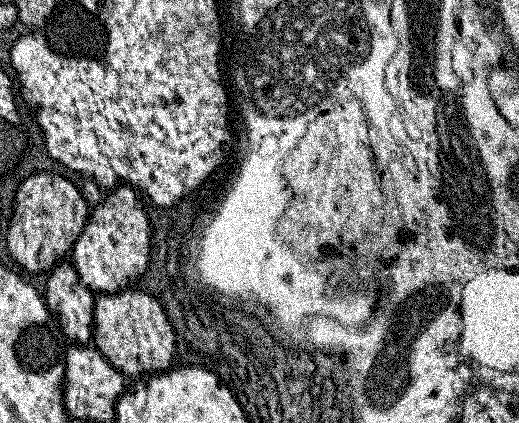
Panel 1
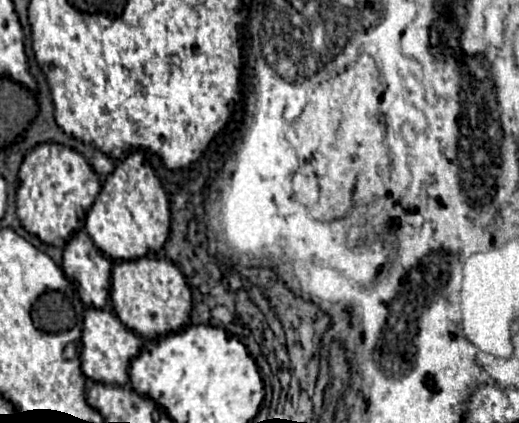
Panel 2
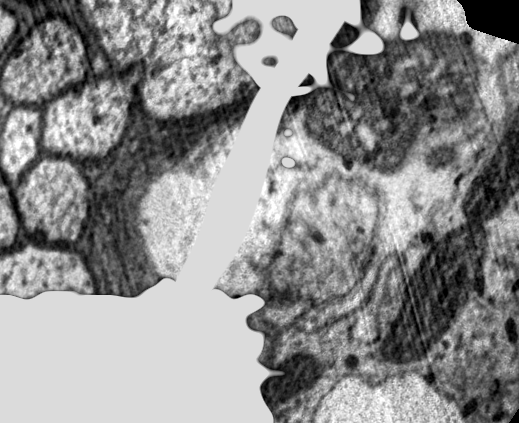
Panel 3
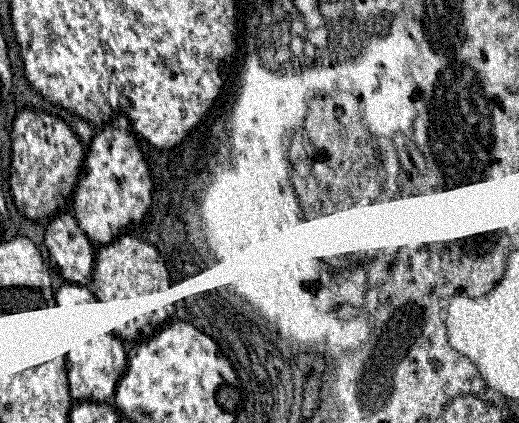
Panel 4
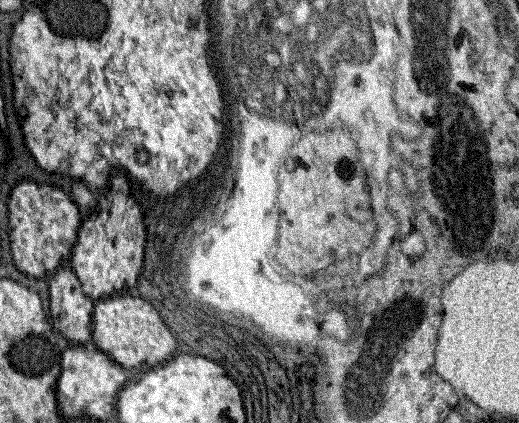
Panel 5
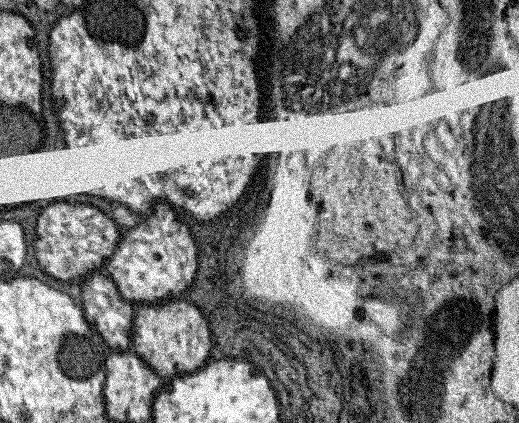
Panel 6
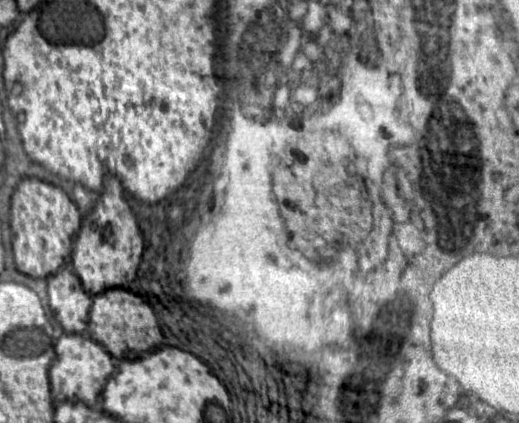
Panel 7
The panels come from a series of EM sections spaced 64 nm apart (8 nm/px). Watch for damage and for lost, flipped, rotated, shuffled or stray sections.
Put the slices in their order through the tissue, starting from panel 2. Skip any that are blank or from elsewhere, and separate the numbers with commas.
2, 1, 6, 5, 7, 3, 4

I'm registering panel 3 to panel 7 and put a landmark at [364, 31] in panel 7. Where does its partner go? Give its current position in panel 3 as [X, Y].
[451, 122]

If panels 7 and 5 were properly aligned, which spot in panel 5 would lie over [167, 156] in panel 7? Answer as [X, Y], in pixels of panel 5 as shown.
[179, 146]

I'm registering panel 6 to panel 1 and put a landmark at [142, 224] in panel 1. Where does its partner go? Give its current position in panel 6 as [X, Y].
[189, 243]

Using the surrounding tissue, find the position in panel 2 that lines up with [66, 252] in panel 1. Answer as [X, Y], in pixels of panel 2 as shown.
[77, 220]

